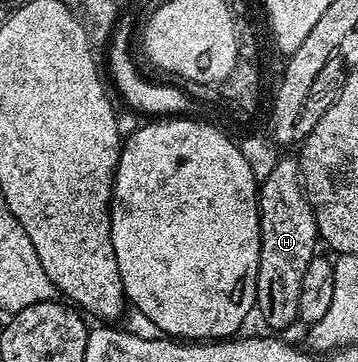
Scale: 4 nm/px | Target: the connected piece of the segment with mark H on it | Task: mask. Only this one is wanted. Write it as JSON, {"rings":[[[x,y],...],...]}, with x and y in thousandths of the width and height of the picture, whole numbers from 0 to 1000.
{"rings":[[[782,428],[771,459],[754,472],[751,486],[723,508],[723,655],[729,657],[729,691],[723,693],[723,732],[718,735],[718,801],[712,804],[712,851],[718,873],[737,884],[757,906],[802,906],[813,892],[835,884],[835,837],[841,834],[841,768],[852,768],[852,746],[863,746],[863,724],[885,704],[885,666],[891,663],[891,638],[874,580],[863,569],[858,541],[846,530],[846,494],[835,486],[835,445],[821,428]]]}

